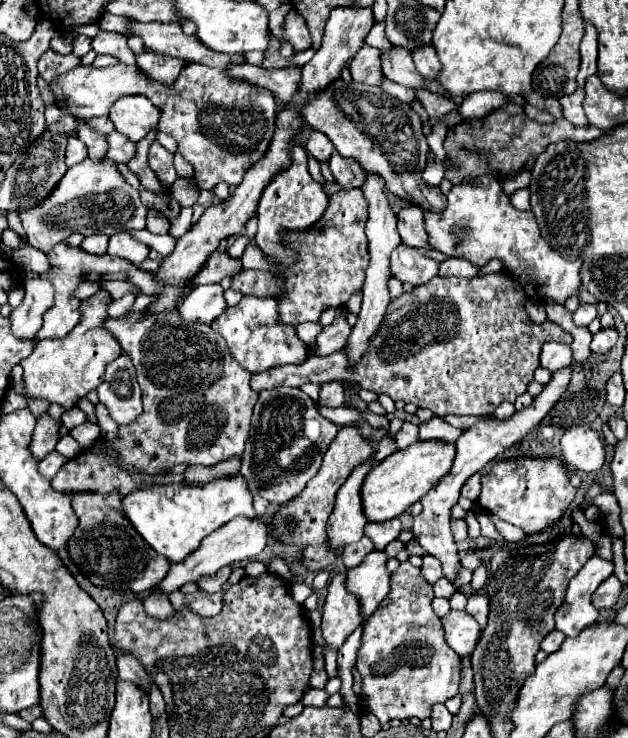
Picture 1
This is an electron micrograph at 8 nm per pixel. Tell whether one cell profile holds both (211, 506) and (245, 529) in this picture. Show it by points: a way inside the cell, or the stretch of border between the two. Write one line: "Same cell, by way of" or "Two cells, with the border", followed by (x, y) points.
Two cells, with the border (187, 556), (191, 555), (198, 548), (200, 542), (206, 536), (224, 527), (224, 524), (227, 524), (230, 520), (238, 516), (249, 519), (257, 517)

